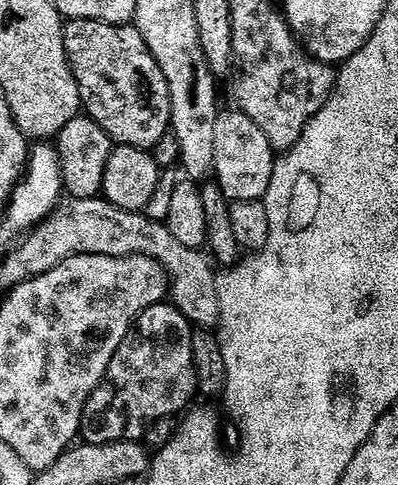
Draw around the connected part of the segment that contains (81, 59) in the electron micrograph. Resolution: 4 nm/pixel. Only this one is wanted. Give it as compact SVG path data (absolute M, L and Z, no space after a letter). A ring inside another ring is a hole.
M72 20L65 25L62 42L66 47L66 61L78 87L78 98L85 115L99 125L115 145L123 148L154 150L171 131L170 94L164 74L160 70L155 53L134 26L99 24L93 20ZM130 74L138 74L140 84L130 84Z

